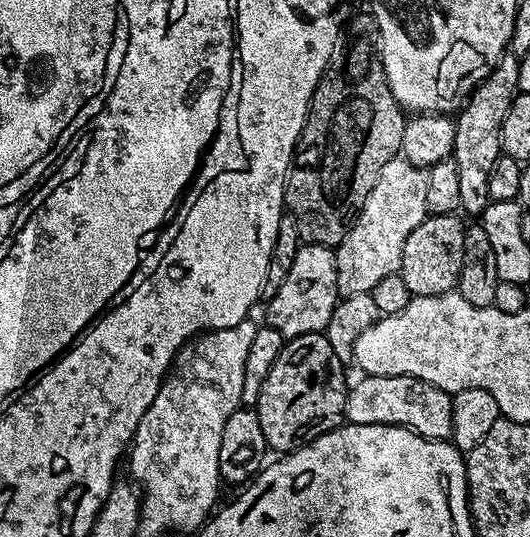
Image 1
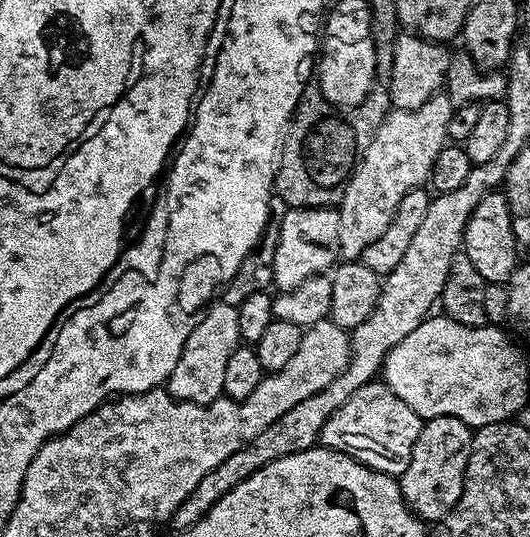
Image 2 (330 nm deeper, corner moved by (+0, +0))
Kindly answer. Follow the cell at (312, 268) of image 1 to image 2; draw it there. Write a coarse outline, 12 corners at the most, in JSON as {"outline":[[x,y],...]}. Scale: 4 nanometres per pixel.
{"outline":[[335,207],[288,209],[272,282],[294,290],[341,259]]}

